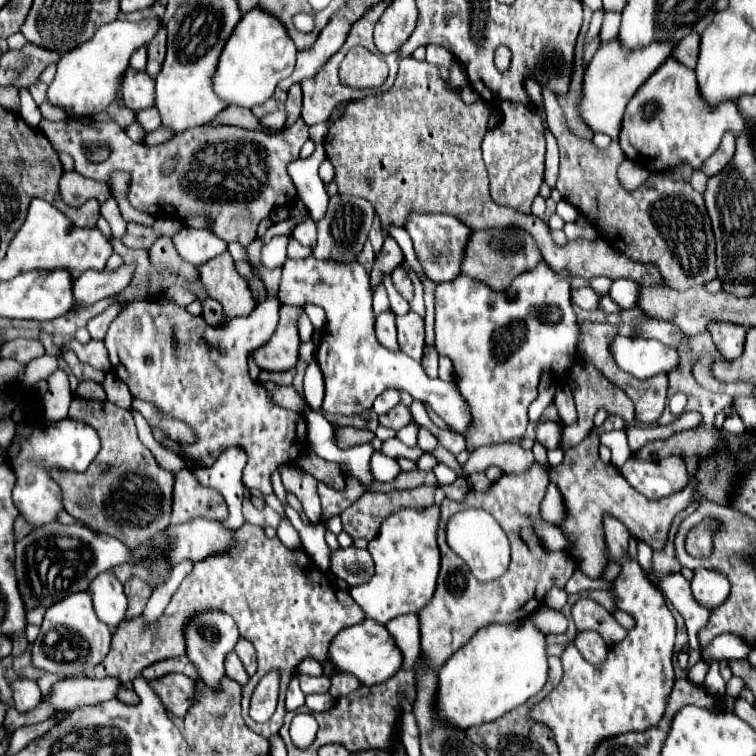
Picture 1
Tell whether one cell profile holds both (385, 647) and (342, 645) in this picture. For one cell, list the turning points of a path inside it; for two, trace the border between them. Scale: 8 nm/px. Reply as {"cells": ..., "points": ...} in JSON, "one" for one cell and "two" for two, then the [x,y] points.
{"cells":"one","points":[[364,646]]}

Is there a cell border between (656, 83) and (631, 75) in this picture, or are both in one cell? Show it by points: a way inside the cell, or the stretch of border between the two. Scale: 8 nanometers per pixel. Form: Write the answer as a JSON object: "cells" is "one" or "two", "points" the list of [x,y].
{"cells":"two","points":[[618,141],[625,108],[629,100],[643,85],[643,82],[651,74],[654,74],[655,70],[660,68],[667,58],[671,57]]}

